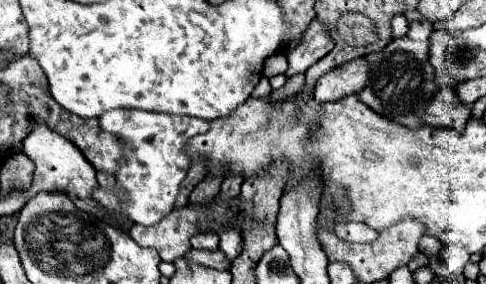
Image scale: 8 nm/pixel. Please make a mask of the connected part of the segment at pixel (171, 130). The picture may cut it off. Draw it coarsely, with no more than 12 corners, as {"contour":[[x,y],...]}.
{"contour":[[110,110],[100,128],[126,144],[120,202],[94,198],[116,218],[158,224],[174,208],[206,120]]}

